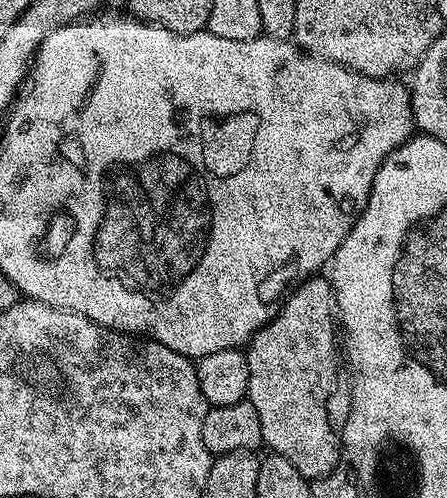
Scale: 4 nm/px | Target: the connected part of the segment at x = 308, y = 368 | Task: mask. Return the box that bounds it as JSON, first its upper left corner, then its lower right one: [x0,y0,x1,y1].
[244,276,343,479]

